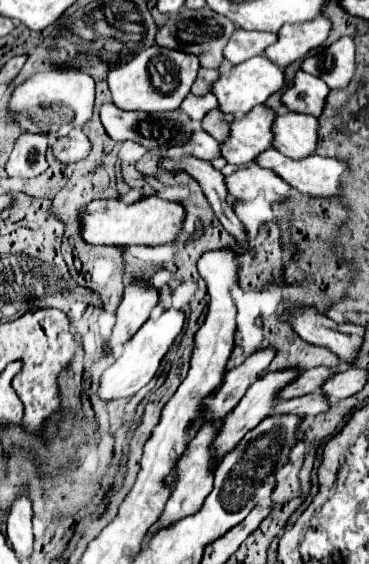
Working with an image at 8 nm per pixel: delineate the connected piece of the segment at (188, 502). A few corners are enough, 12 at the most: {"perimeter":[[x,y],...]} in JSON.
{"perimeter":[[207,423],[167,475],[169,501],[147,531],[155,535],[197,513],[213,489]]}

